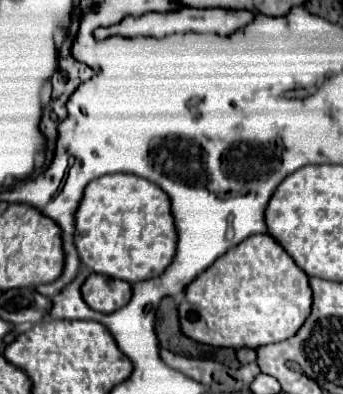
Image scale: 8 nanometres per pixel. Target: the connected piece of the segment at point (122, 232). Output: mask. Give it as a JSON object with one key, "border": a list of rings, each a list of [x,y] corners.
{"border":[[[107,174],[85,186],[75,212],[75,248],[81,262],[97,274],[135,284],[159,276],[175,256],[177,234],[167,194],[135,174]]]}

